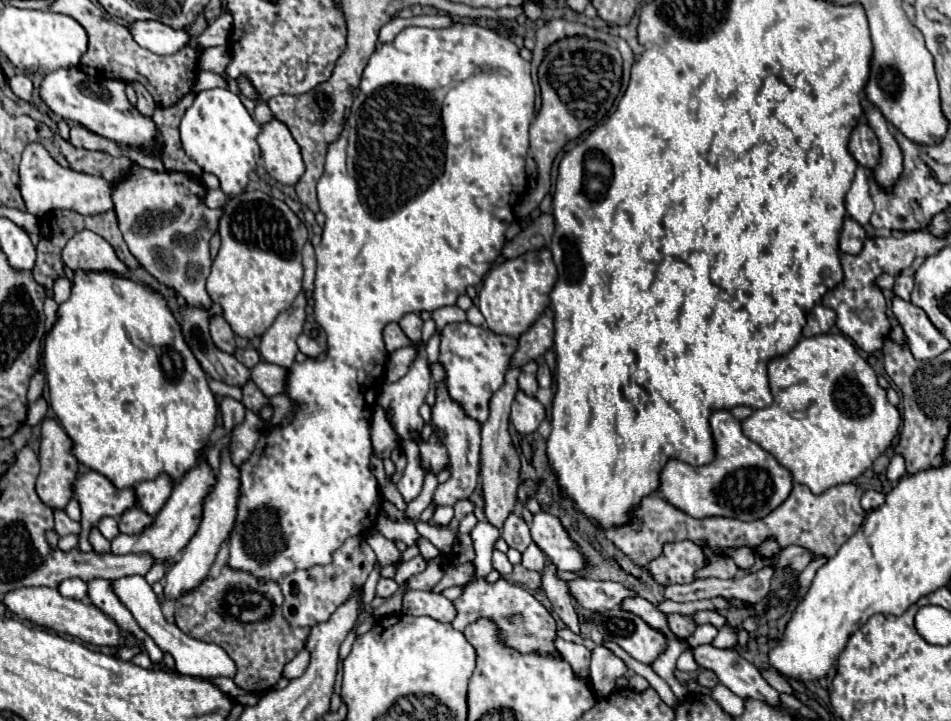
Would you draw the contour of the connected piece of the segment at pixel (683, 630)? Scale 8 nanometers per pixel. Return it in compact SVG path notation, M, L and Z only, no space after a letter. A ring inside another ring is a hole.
M668 614L668 628L672 628L674 636L678 638L688 638L696 628L694 616L692 614Z

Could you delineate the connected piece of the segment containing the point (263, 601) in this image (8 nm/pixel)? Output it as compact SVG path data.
M228 566L222 570L218 578L206 578L200 588L190 594L184 594L176 600L176 624L178 628L202 642L218 644L228 652L228 656L236 662L238 672L234 682L250 692L264 692L270 690L284 674L284 666L304 648L308 638L308 628L290 628L288 622L282 618L282 592L274 582L258 582L254 576L246 572L234 572Z

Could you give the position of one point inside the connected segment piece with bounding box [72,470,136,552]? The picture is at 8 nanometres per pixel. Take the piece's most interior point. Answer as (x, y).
(98, 497)

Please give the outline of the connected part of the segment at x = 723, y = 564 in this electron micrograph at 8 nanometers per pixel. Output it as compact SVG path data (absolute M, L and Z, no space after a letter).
M720 556L718 560L712 560L708 566L704 566L700 572L696 572L696 578L708 578L708 576L716 576L716 578L734 578L738 574L738 566L732 558Z

